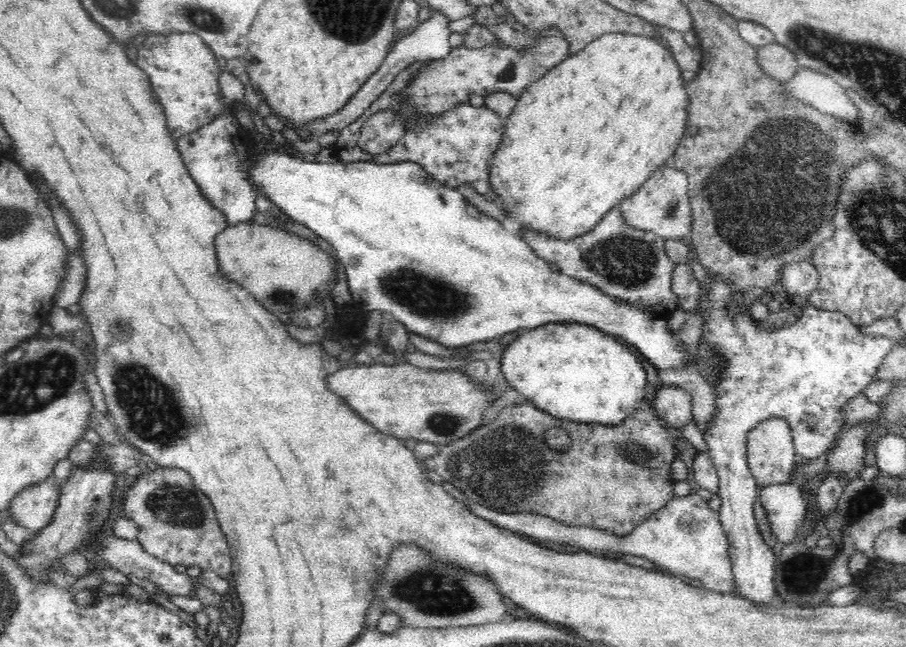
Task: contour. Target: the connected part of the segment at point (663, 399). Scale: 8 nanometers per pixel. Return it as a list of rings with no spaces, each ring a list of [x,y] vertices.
[[[662,385],[651,404],[672,429],[685,427],[693,419],[692,396],[683,388]]]

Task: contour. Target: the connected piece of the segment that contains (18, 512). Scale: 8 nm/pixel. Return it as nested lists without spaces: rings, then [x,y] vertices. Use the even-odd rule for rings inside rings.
[[[52,474],[44,482],[24,488],[10,502],[2,518],[15,520],[32,532],[39,531],[52,520],[54,511],[58,508],[61,486],[62,481]]]

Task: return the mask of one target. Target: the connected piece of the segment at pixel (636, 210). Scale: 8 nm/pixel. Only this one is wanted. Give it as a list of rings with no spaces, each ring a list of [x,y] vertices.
[[[676,167],[658,168],[638,192],[620,202],[626,223],[640,230],[650,231],[663,239],[685,240],[692,230],[692,207],[688,196],[688,175]]]

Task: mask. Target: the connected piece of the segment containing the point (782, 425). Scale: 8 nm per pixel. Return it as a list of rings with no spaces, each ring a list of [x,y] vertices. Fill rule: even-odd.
[[[770,417],[759,422],[756,428],[748,432],[747,463],[759,487],[766,487],[776,483],[788,483],[792,468],[794,468],[794,458],[796,458],[796,451],[793,435],[786,419]]]

